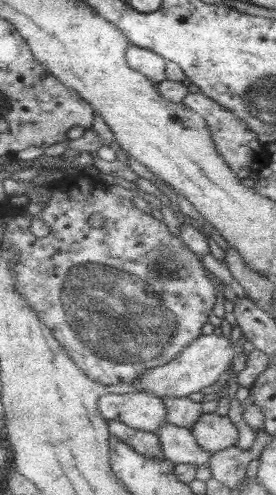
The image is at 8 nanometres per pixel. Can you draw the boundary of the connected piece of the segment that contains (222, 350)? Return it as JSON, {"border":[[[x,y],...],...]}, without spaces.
{"border":[[[214,333],[209,335],[200,335],[195,338],[186,348],[182,349],[182,352],[173,358],[170,362],[163,364],[162,366],[157,366],[144,372],[139,376],[139,380],[135,382],[137,388],[140,390],[145,390],[146,393],[152,393],[153,395],[159,397],[187,397],[192,392],[198,392],[206,386],[212,386],[216,384],[218,379],[226,376],[226,372],[232,367],[232,359],[236,356],[237,345],[233,345],[228,337],[224,335],[216,335]]]}

